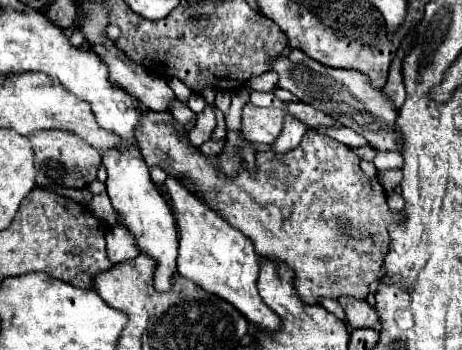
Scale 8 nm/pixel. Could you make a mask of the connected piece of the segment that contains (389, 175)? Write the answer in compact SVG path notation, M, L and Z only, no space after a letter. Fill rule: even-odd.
M382 170L378 174L378 180L386 192L392 192L402 182L402 172L400 170Z

